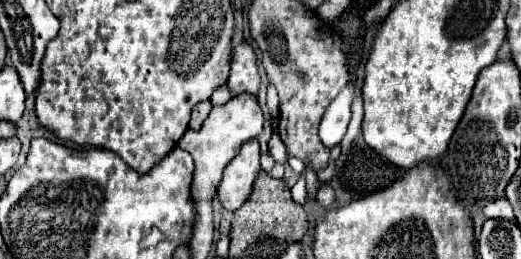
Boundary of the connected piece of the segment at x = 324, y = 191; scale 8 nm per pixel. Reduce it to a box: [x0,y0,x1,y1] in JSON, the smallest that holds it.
[317,185,335,207]

